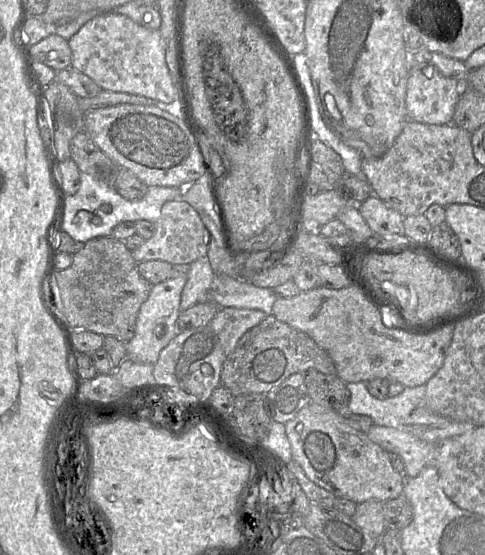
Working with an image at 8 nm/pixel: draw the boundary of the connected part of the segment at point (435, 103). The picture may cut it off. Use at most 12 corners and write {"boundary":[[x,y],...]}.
{"boundary":[[412,66],[408,119],[451,124],[463,84]]}

